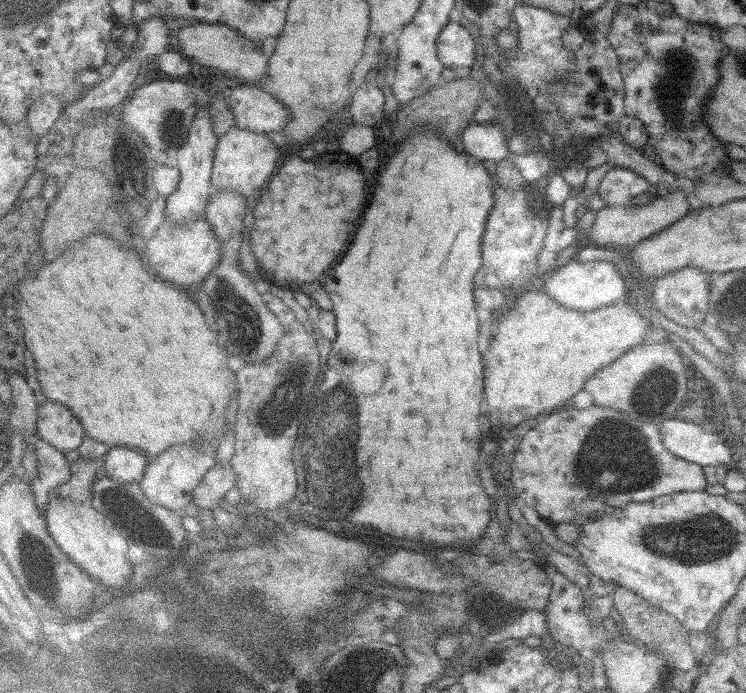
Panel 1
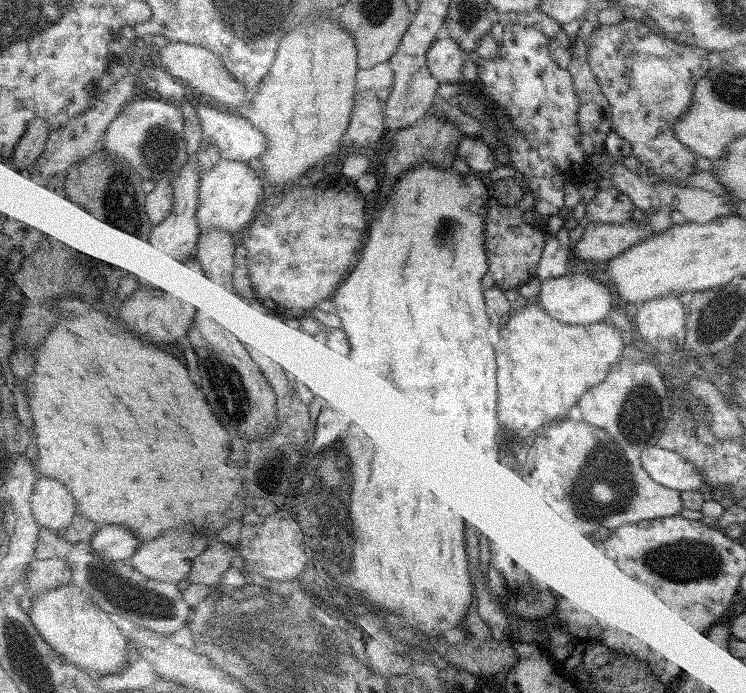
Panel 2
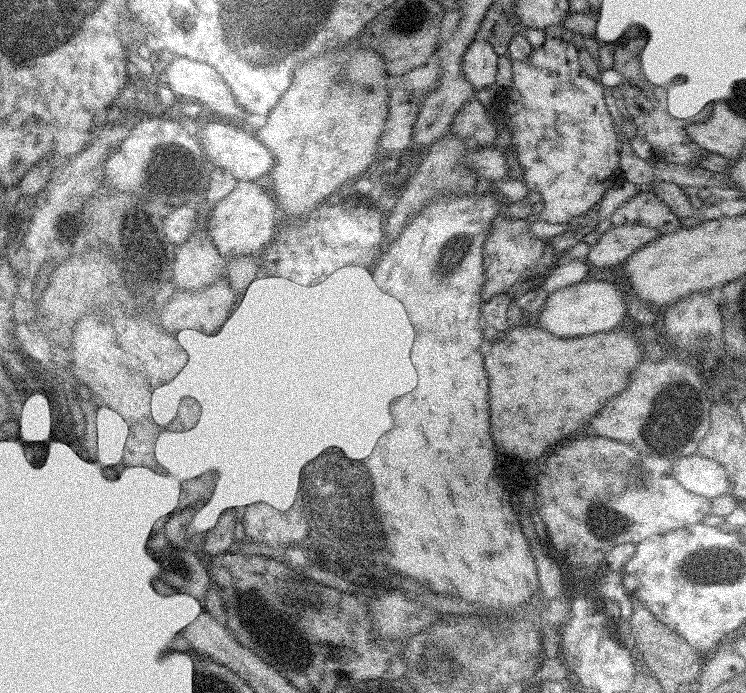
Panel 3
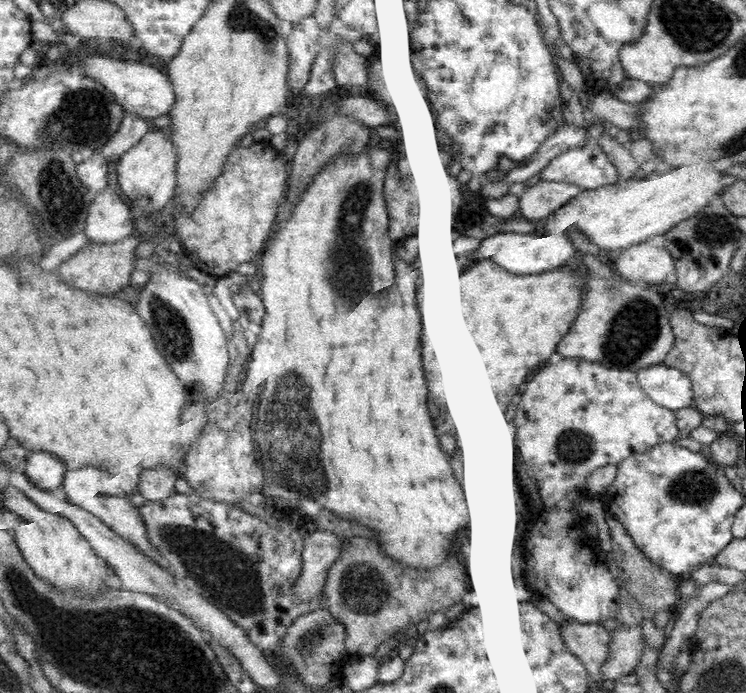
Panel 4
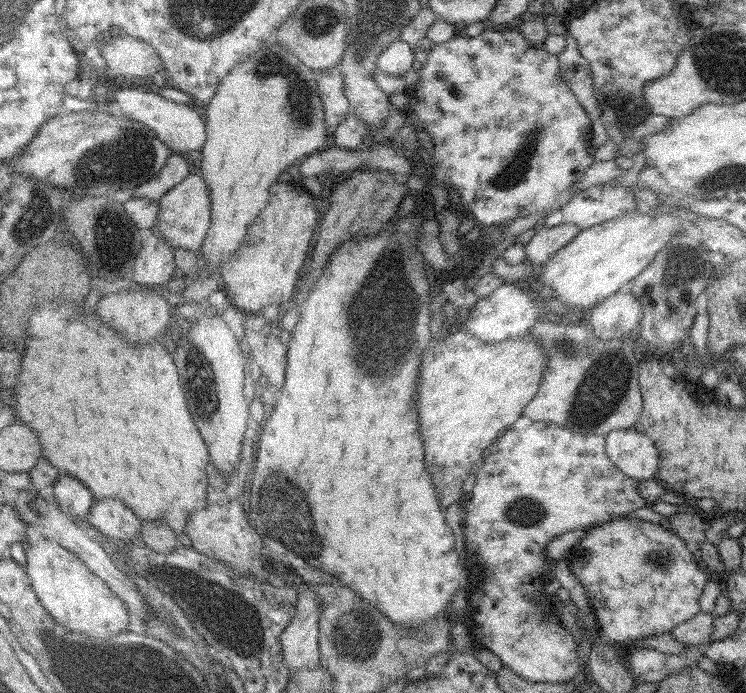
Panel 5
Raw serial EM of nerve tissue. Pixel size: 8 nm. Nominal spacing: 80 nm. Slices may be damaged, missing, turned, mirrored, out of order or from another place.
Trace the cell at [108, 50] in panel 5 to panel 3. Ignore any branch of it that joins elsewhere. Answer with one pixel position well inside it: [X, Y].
[205, 84]

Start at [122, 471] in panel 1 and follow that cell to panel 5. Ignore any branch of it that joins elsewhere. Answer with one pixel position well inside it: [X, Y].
[72, 495]

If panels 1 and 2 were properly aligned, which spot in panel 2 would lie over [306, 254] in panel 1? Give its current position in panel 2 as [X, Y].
[305, 276]

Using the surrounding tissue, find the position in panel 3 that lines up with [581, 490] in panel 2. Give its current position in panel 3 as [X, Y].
[601, 505]

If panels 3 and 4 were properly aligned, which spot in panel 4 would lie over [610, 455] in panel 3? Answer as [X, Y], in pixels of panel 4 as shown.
[579, 374]

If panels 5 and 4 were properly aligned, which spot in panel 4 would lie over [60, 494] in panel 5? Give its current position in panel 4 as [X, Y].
[27, 477]

